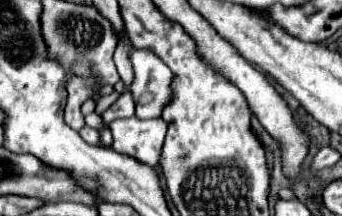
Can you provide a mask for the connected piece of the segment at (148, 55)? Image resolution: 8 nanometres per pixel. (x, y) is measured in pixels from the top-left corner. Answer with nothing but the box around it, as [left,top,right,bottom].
[129,50,171,118]

